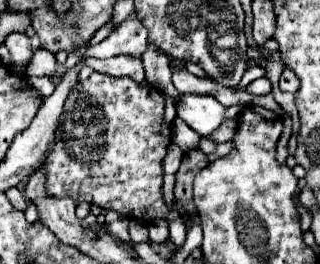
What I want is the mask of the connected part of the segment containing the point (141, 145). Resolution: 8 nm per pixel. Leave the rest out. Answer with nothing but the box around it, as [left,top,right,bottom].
[44,73,172,221]

